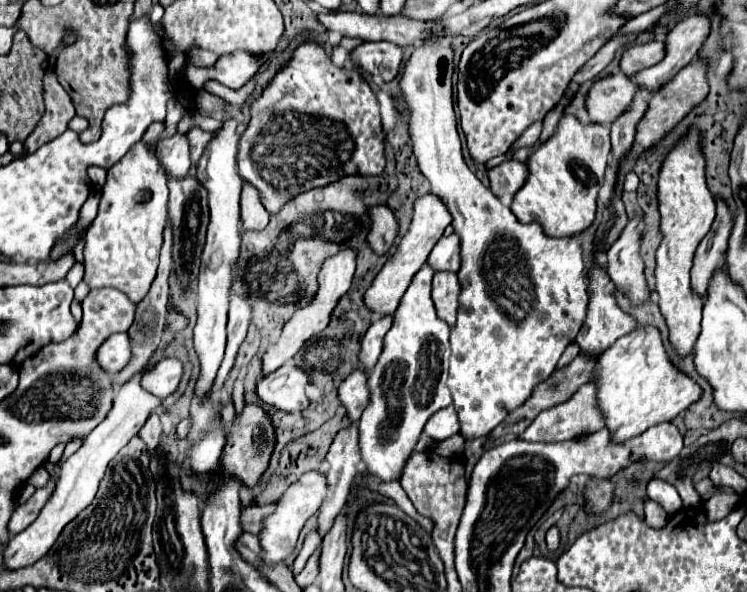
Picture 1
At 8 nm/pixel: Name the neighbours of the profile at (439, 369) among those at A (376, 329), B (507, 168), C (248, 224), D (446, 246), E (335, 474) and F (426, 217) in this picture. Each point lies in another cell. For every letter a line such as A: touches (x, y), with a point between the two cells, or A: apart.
A: touches (383, 344)
B: apart
C: apart
D: touches (431, 266)
E: touches (359, 448)
F: touches (408, 287)

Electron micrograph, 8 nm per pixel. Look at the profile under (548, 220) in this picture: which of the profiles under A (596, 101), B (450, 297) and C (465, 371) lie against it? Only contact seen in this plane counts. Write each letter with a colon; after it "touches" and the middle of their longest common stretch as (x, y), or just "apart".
A: touches (600, 123)
B: apart
C: touches (538, 224)

